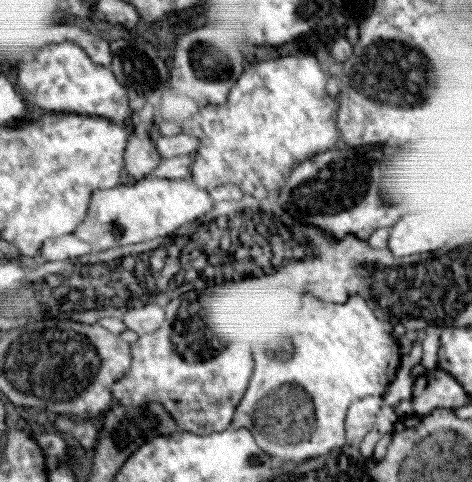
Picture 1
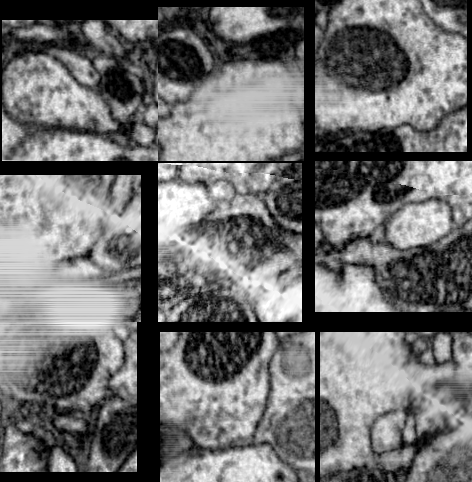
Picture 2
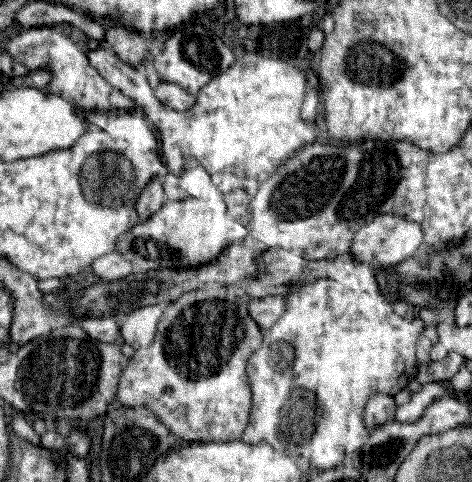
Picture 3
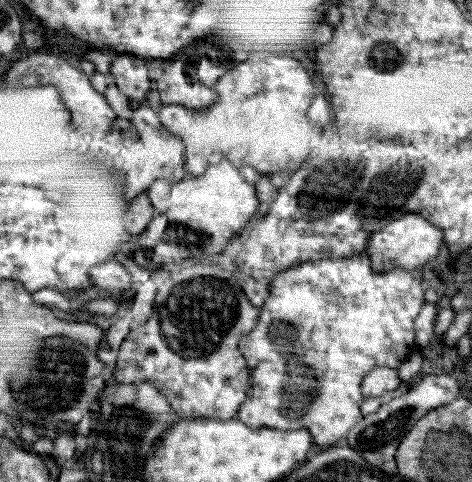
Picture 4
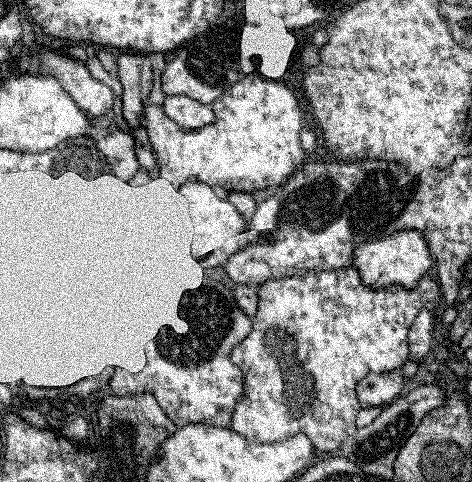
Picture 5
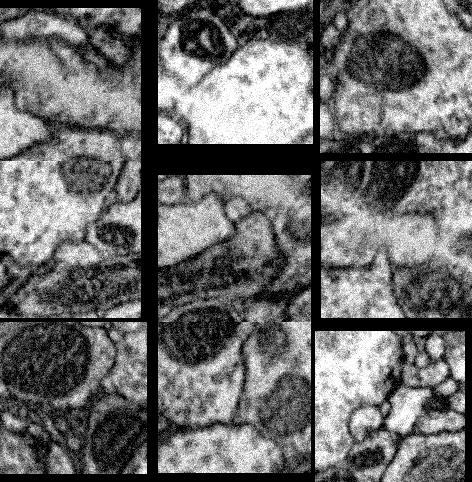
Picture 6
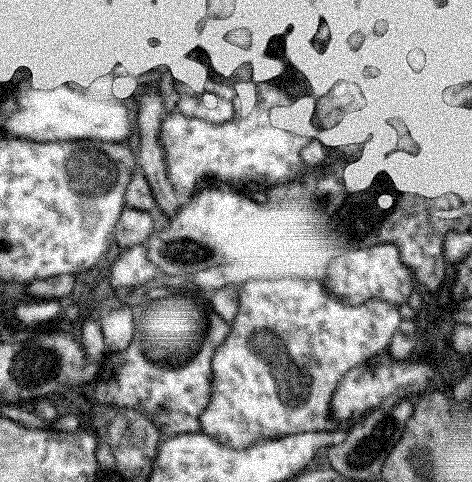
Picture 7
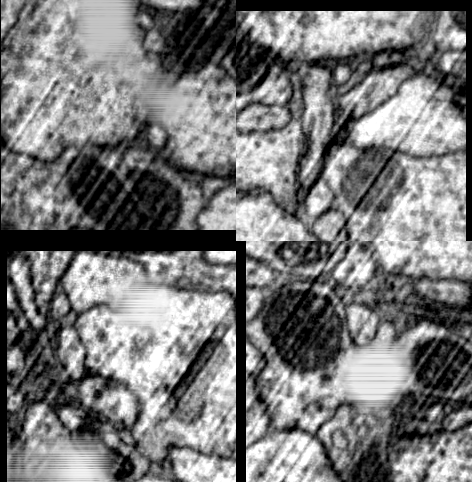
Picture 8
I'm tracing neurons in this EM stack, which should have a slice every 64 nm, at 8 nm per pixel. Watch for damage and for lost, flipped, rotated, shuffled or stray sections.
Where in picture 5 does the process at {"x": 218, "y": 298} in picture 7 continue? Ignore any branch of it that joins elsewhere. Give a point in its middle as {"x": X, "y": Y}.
{"x": 246, "y": 297}

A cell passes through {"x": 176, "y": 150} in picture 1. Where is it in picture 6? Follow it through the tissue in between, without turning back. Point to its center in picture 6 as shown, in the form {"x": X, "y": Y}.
{"x": 25, "y": 201}

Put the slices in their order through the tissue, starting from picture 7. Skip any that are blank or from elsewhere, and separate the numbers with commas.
7, 8, 5, 4, 3, 6, 2, 1

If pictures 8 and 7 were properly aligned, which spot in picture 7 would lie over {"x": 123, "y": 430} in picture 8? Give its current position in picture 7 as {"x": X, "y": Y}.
{"x": 354, "y": 420}

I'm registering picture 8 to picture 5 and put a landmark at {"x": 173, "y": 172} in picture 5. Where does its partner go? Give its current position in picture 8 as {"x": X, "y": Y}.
{"x": 280, "y": 177}

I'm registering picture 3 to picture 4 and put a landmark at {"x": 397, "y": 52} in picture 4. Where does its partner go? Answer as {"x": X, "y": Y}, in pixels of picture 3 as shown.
{"x": 386, "y": 59}

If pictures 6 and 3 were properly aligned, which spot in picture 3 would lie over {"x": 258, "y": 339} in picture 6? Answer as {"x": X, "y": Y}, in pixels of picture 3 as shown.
{"x": 268, "y": 353}

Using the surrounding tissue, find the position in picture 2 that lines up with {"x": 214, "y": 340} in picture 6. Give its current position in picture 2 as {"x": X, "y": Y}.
{"x": 233, "y": 361}

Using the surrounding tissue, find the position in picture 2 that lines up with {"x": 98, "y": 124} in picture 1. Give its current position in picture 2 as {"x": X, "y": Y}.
{"x": 79, "y": 138}

